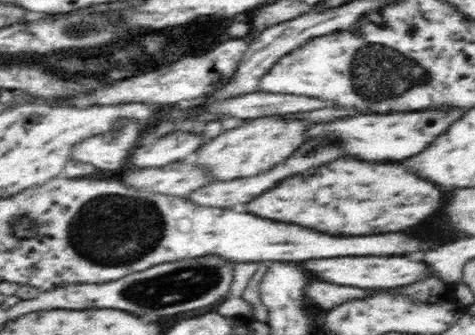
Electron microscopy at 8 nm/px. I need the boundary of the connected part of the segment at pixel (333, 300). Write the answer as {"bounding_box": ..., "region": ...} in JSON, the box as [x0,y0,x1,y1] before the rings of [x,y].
{"bounding_box":[307,280,379,310],"region":[[[311,280],[307,284],[307,296],[321,308],[321,310],[331,310],[335,306],[345,304],[347,300],[357,300],[357,298],[367,298],[371,294],[377,294],[379,290],[359,290],[359,288],[347,288],[347,286],[333,286],[321,280]]]}

